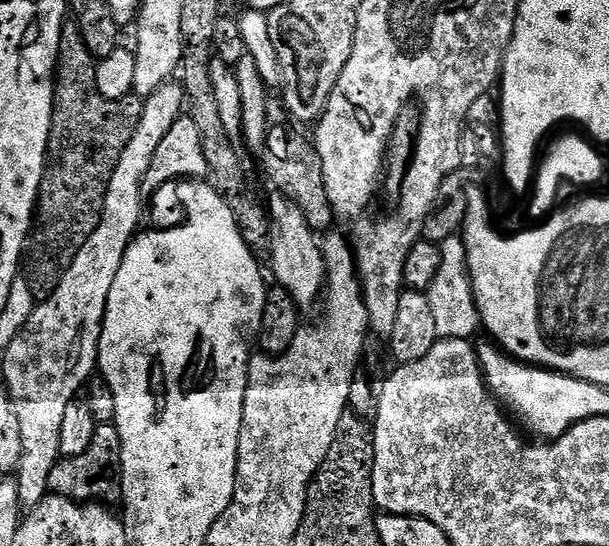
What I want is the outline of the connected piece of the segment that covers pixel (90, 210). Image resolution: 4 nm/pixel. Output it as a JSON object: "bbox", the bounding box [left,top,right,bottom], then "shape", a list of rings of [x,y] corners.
{"bbox":[21,21,143,288],"shape":[[[64,21],[55,65],[55,107],[47,141],[47,164],[39,186],[33,232],[27,236],[21,259],[24,275],[35,288],[54,288],[77,252],[81,252],[81,244],[89,240],[82,228],[73,230],[73,226],[77,219],[76,224],[98,222],[117,160],[121,160],[121,152],[125,152],[125,144],[129,144],[143,111],[139,100],[105,100],[97,92],[96,65],[97,59],[85,44],[79,23]]]}

